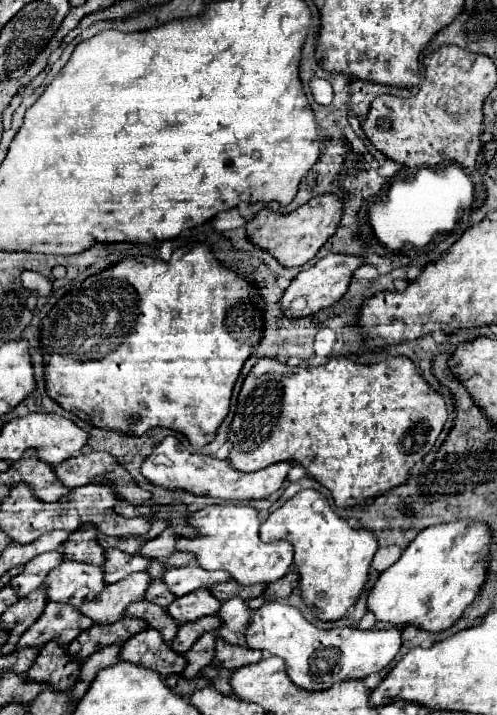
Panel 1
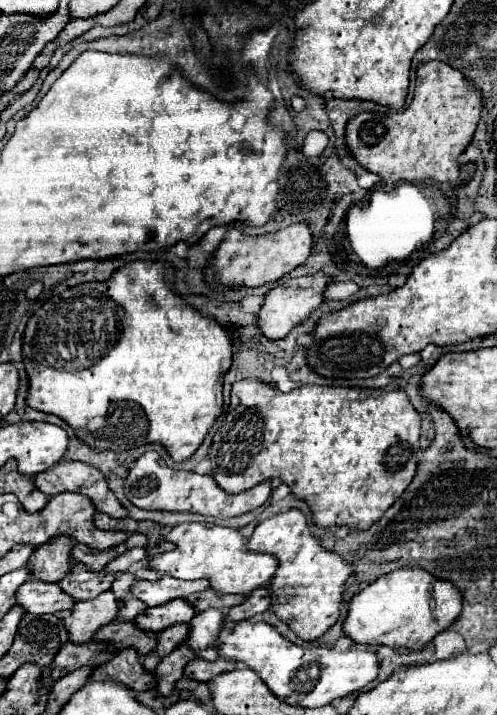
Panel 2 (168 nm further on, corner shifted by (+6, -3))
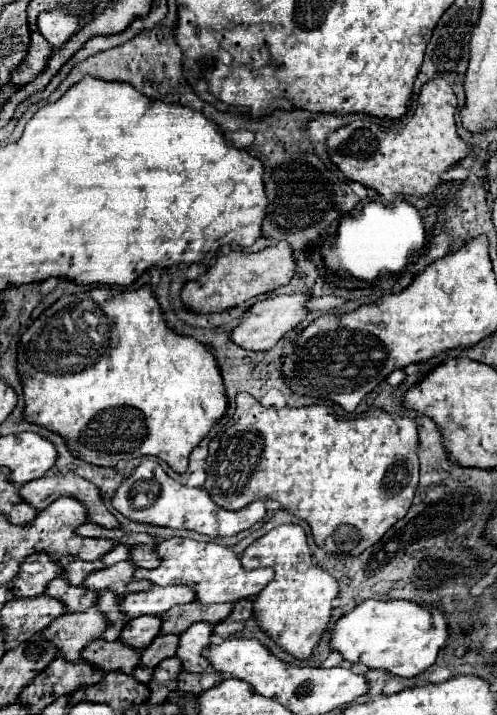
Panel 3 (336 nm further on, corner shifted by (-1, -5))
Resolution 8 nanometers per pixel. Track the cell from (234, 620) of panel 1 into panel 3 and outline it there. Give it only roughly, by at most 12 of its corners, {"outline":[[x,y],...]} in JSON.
{"outline":[[196,622],[180,634],[176,656],[184,670],[210,670],[202,650],[214,624]]}

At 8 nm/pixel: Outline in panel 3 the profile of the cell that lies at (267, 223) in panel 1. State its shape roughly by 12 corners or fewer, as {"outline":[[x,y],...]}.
{"outline":[[294,250],[222,252],[186,282],[182,300],[208,314],[272,292],[296,274]]}

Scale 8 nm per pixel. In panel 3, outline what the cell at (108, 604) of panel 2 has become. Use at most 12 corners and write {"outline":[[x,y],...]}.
{"outline":[[98,608],[62,614],[44,630],[62,658],[78,662],[100,638],[106,614]]}

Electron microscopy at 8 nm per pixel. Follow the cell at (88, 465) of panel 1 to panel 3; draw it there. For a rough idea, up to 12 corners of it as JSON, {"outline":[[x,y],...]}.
{"outline":[[74,472],[48,474],[20,488],[44,510],[62,496],[86,504],[90,522],[120,526],[98,486]]}

